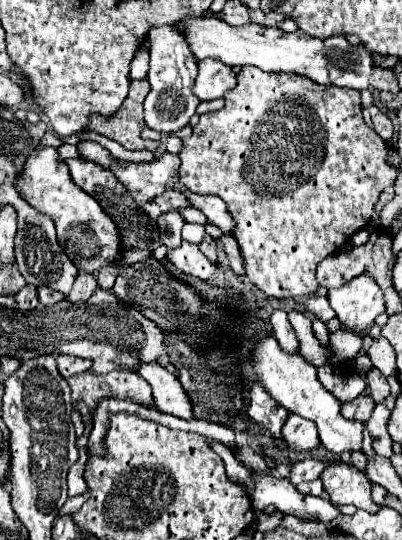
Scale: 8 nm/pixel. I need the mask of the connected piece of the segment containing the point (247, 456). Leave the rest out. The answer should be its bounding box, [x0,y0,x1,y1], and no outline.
[234,446,272,474]

